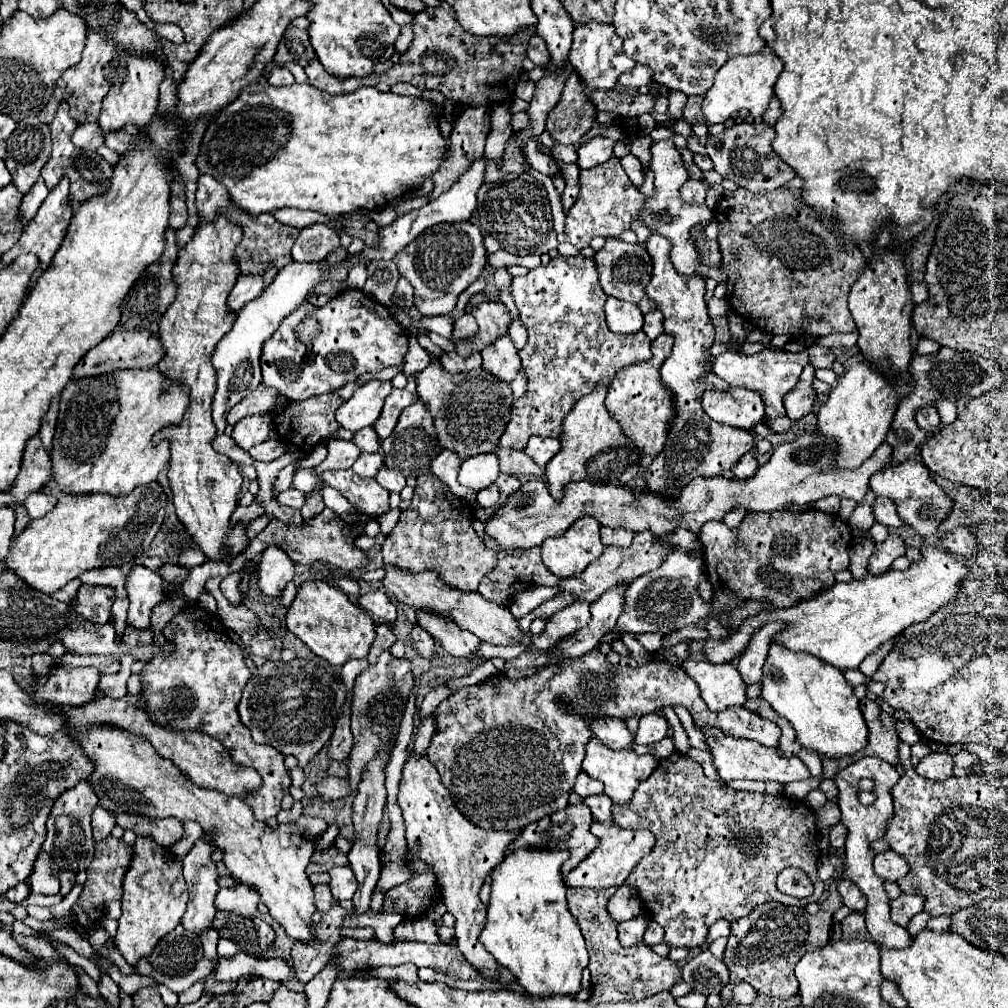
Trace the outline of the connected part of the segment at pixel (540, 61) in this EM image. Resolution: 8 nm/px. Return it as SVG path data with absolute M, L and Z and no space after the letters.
M539 35L531 37L531 41L527 45L527 57L539 67L545 67L549 63L549 51L545 47L545 41Z

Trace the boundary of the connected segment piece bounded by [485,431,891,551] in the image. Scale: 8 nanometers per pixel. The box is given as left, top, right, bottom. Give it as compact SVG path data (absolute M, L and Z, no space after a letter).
M815 433L801 435L795 443L779 445L769 463L759 467L757 475L745 481L739 479L725 479L725 477L713 477L713 479L693 479L687 487L681 489L679 499L665 501L657 499L659 495L647 493L647 491L631 491L625 487L615 485L595 485L589 481L577 481L565 487L565 495L561 501L555 501L547 489L547 483L529 479L523 483L515 493L509 495L507 503L499 507L487 521L485 521L485 535L491 537L501 551L511 549L531 549L541 545L547 537L559 537L563 535L577 519L589 515L595 517L601 525L617 529L627 527L634 532L651 530L657 535L662 535L677 527L683 527L699 537L699 529L713 519L721 519L723 513L731 511L733 507L741 505L747 511L779 511L787 503L799 503L807 505L821 497L839 495L849 497L855 501L863 501L867 489L869 489L869 477L883 469L891 461L891 445L881 443L877 451L865 461L859 469L845 471L835 469L835 443L827 437Z

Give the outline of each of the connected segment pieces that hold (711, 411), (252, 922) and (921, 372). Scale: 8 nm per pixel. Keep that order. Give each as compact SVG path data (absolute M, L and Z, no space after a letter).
M731 387L727 393L707 391L701 405L713 421L745 431L751 431L757 423L761 423L765 413L761 395L741 387Z
M215 913L215 919L217 919L215 929L219 931L219 935L221 937L225 935L227 939L235 941L239 949L251 957L261 957L275 943L273 929L263 919L239 917L235 913L229 913L229 915Z
M941 347L933 355L913 355L909 363L909 375L913 379L913 387L907 397L899 403L895 411L893 429L907 429L911 433L911 417L915 417L915 411L927 405L933 405L937 399L949 399L957 401L959 397L979 397L991 389L999 389L1003 385L1005 377L999 365L991 359L983 359L979 355L967 353L967 351L953 351L949 347Z

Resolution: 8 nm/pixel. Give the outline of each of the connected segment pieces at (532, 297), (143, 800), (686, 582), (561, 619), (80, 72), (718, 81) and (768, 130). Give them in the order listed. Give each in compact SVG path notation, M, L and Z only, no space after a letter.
M557 255L547 265L539 265L537 269L531 269L523 277L513 277L511 295L515 299L519 319L527 327L527 345L519 351L521 367L525 369L525 375L527 375L527 391L511 407L511 419L505 427L499 443L509 445L513 449L525 449L525 445L533 433L539 437L561 437L563 419L581 397L595 391L597 385L609 387L619 369L633 365L633 363L649 361L651 359L651 339L643 331L633 333L633 335L617 335L607 329L605 313L603 313L607 295L603 293L603 289L599 285L593 257Z
M95 725L77 737L83 751L95 765L91 785L103 809L111 813L137 813L147 817L197 821L203 827L205 841L223 851L223 863L229 873L239 883L249 885L261 895L269 915L285 927L287 935L293 939L313 941L313 885L305 873L309 857L313 855L313 843L307 841L307 837L325 831L325 821L319 821L319 829L315 827L313 819L307 819L307 823L285 823L277 829L269 829L265 823L253 819L251 807L247 807L239 797L195 785L179 769L175 769L171 761L159 757L155 749L151 749L151 745L139 735L107 725Z
M675 547L659 569L631 581L631 585L625 591L623 613L619 615L619 621L615 623L615 627L601 637L597 649L601 647L601 643L611 643L615 637L621 637L623 633L653 631L659 635L667 635L667 633L673 633L699 619L707 619L711 609L697 593L697 585L705 579L703 569L705 569L703 559L689 555L681 547Z
M577 601L569 607L565 607L563 611L557 611L555 615L551 615L551 619L547 621L547 627L541 635L533 635L531 639L535 641L533 647L547 651L551 649L551 645L557 645L559 639L575 633L577 629L581 629L583 625L589 623L589 603L585 601Z
M95 29L95 33L87 35L87 45L85 45L85 51L83 51L83 59L73 65L71 69L67 69L59 81L57 81L57 87L53 91L53 97L49 99L47 107L43 109L43 113L39 113L39 121L49 125L59 103L65 101L69 103L69 113L71 117L77 121L77 123L91 123L91 121L97 121L99 119L99 111L101 111L101 101L103 97L107 95L109 91L109 83L105 81L105 75L103 75L103 67L113 59L113 43L107 41L105 37L105 31L103 29Z
M763 49L761 53L753 53L753 55L731 57L731 61L727 61L717 71L713 87L705 93L701 105L705 121L709 125L725 123L733 113L741 109L747 109L751 117L761 117L773 97L773 85L781 71L783 71L783 61L779 61L779 57L771 53L771 49Z
M737 123L725 129L721 135L711 135L705 143L705 149L713 161L715 171L721 177L735 181L739 187L753 193L763 193L779 189L795 177L795 171L775 155L771 147L773 137L775 129L765 123Z

